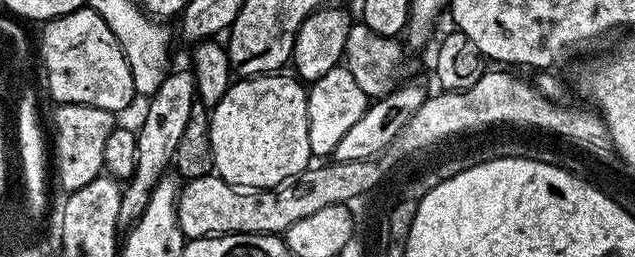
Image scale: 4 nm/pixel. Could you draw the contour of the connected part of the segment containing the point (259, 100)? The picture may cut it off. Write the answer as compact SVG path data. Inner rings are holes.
M286 75L235 79L210 112L214 172L236 188L273 190L311 167L307 89L293 75Z

